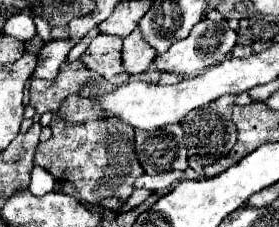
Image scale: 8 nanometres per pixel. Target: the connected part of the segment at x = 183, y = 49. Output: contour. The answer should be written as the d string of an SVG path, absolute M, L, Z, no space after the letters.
M200 20L192 32L178 40L176 44L170 46L168 52L164 52L162 56L156 56L154 64L158 70L164 70L164 72L174 72L174 74L196 74L208 66L214 66L218 62L222 62L226 58L226 54L234 48L236 44L236 32L228 26L228 20Z

